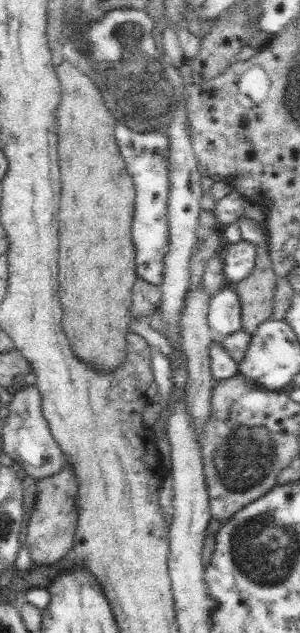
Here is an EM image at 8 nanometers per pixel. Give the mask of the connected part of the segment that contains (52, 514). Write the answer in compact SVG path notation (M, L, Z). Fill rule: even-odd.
M69 462L60 473L38 480L26 538L32 563L46 566L71 555L78 517L78 488L76 474Z

